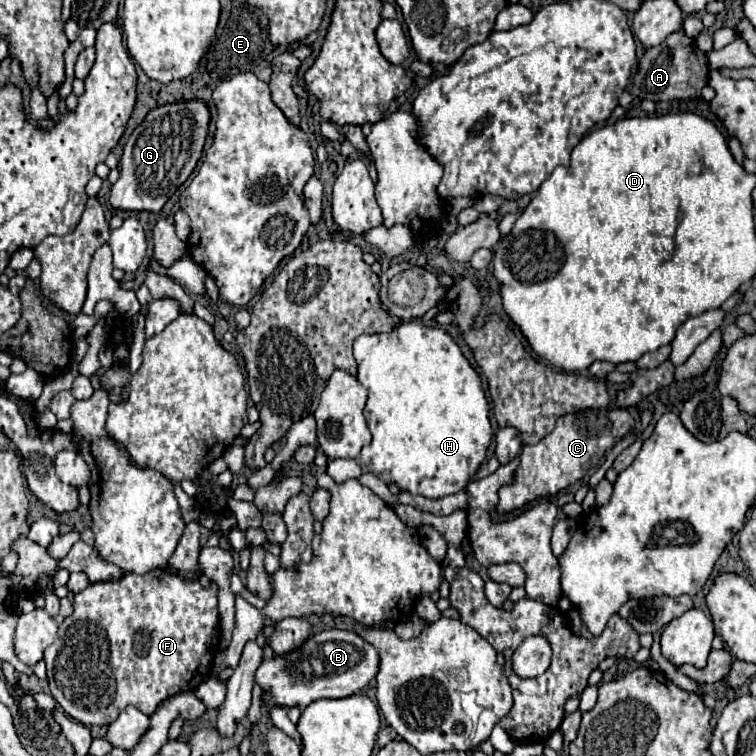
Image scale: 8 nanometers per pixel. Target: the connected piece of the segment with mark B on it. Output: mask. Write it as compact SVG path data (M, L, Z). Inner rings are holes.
M330 628L314 632L304 640L302 646L286 654L266 658L256 670L254 682L262 688L262 692L270 694L268 704L284 708L306 708L318 698L346 698L360 692L376 676L376 670L378 654L372 644L354 632Z

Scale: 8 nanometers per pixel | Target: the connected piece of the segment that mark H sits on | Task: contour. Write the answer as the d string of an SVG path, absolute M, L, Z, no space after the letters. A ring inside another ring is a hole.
M412 320L388 334L362 334L354 342L354 358L358 362L358 382L368 390L364 416L372 432L370 446L356 458L362 472L372 472L386 484L396 482L400 490L426 498L444 498L464 490L486 458L492 426L480 374L454 338L442 328L430 328L420 324L420 320Z

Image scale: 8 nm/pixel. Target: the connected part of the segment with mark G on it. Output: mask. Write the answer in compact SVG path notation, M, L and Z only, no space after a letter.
M180 100L150 110L124 144L120 178L110 190L110 204L122 210L160 212L196 168L208 138L208 126L210 108L204 100Z

